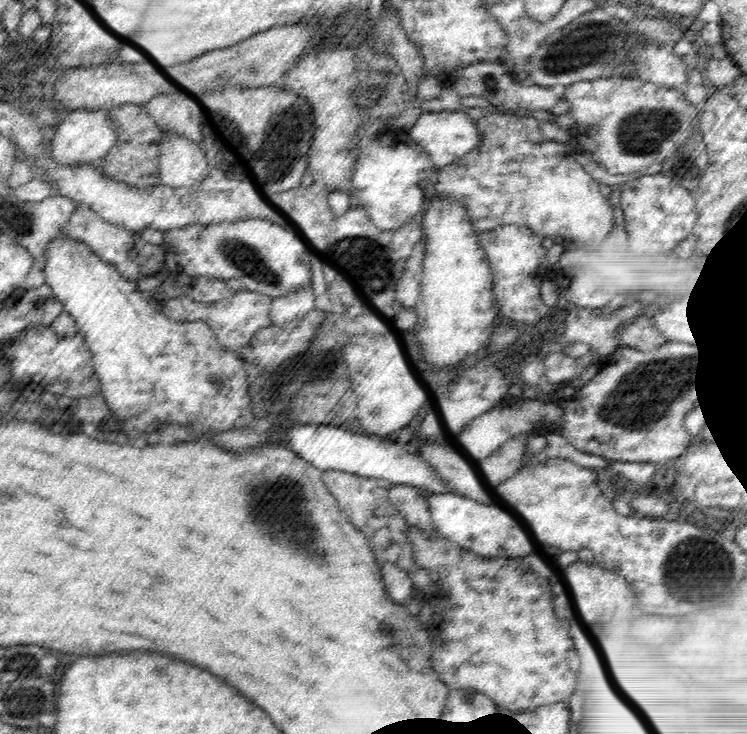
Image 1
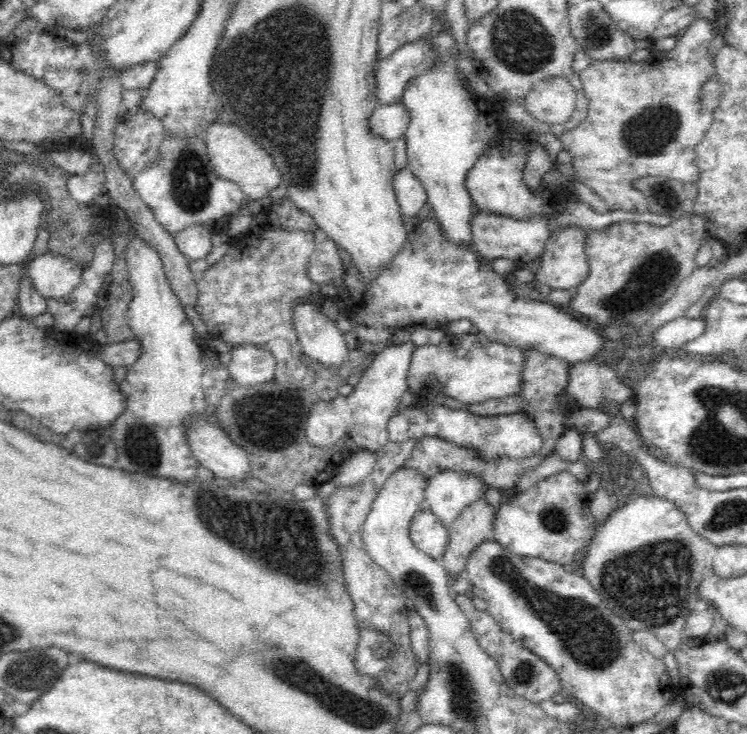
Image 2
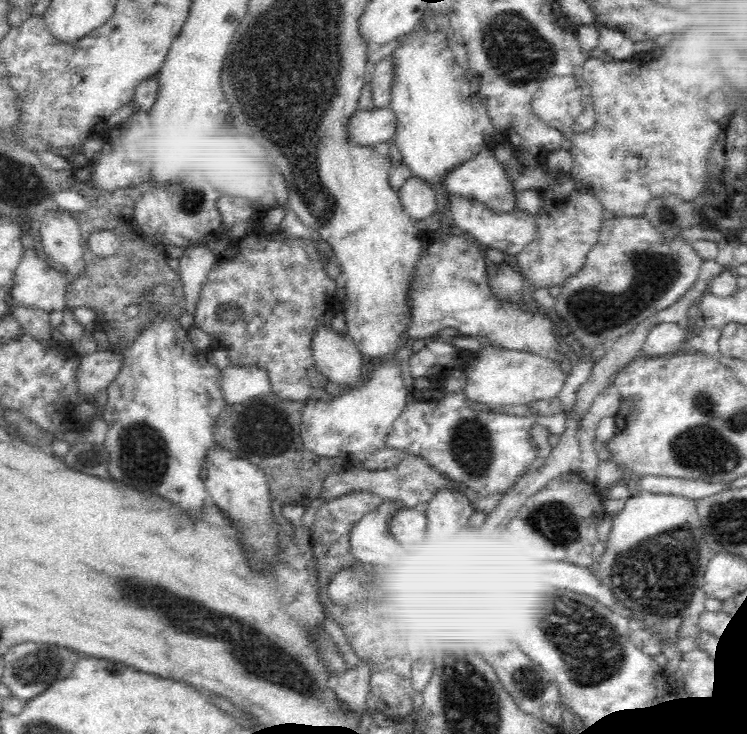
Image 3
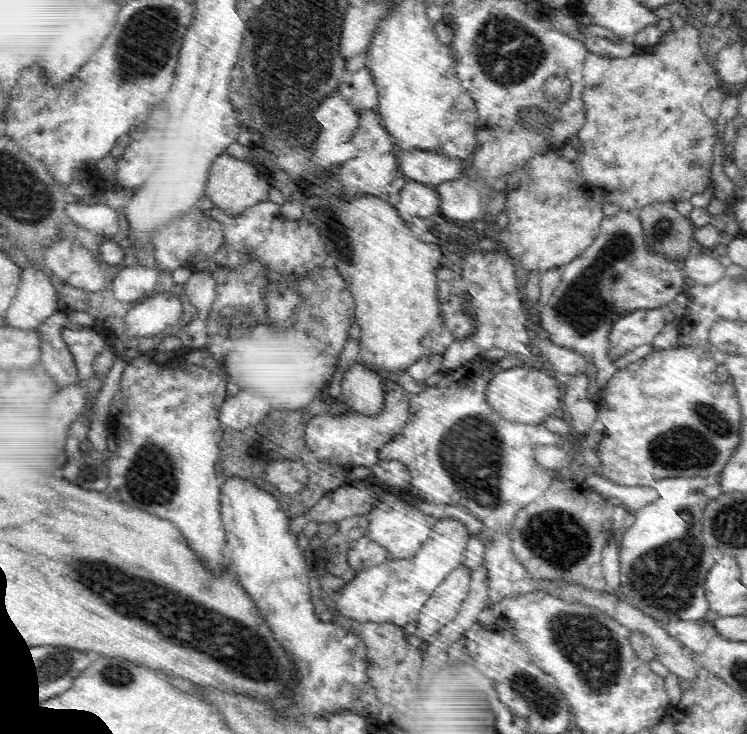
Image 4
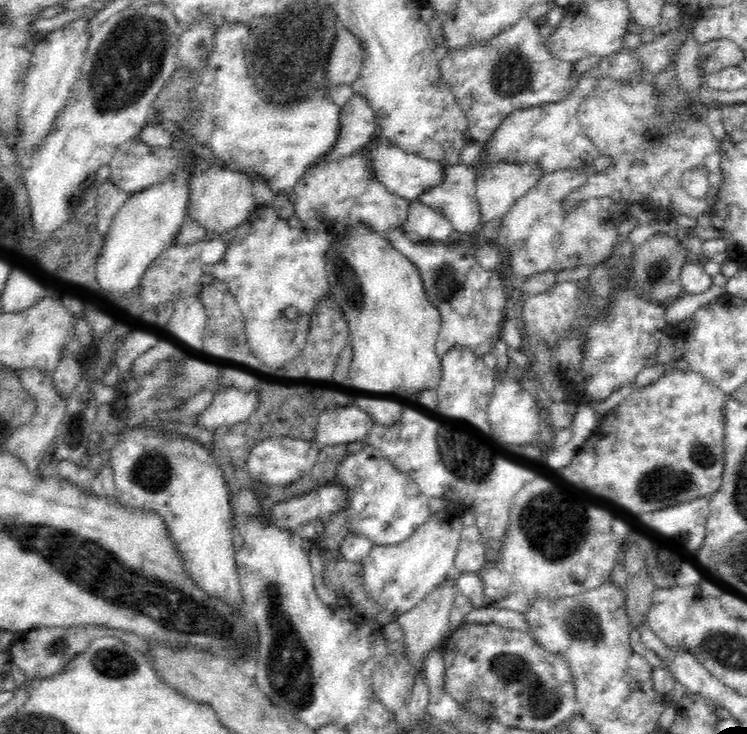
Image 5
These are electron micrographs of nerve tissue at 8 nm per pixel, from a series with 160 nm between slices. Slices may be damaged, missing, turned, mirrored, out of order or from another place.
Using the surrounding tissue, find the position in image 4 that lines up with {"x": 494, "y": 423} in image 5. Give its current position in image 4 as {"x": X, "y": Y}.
{"x": 508, "y": 412}

